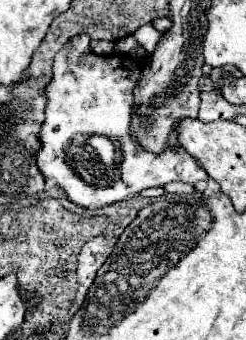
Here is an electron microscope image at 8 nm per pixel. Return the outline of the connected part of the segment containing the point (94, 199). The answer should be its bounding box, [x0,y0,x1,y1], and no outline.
[36,35,206,209]

